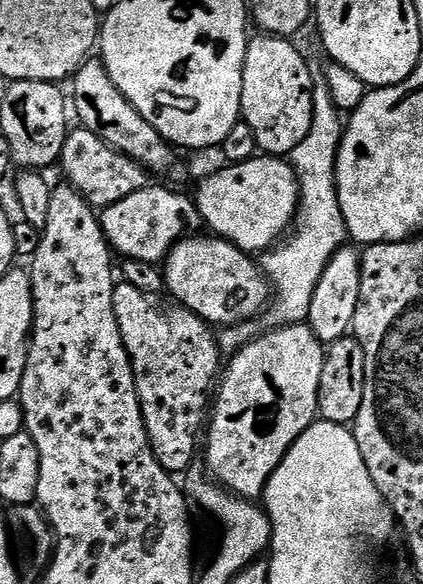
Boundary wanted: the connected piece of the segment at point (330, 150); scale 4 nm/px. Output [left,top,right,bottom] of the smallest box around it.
[261,75,348,329]

